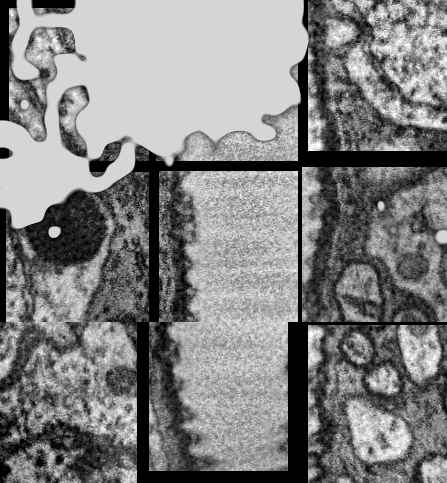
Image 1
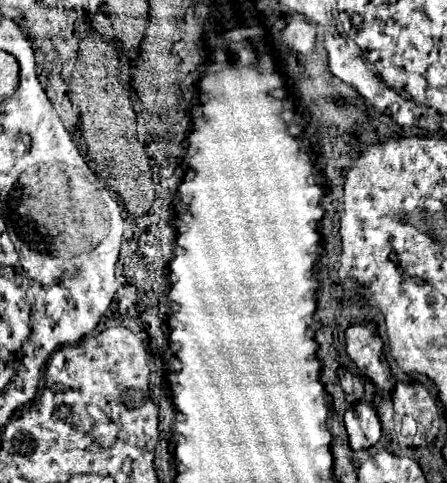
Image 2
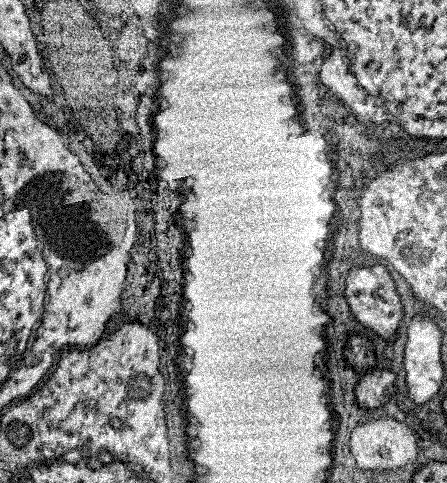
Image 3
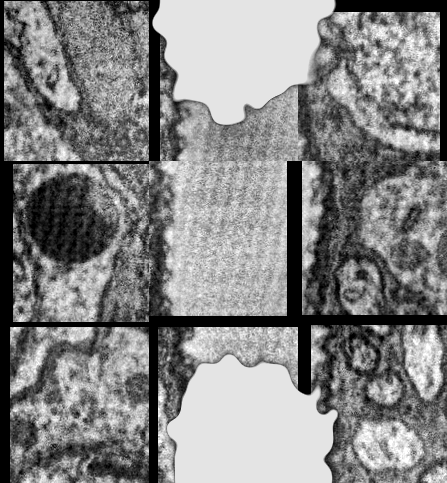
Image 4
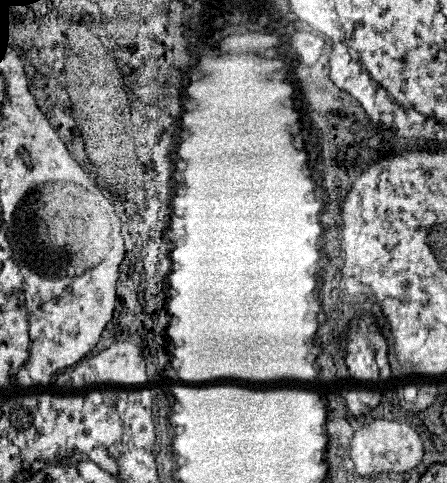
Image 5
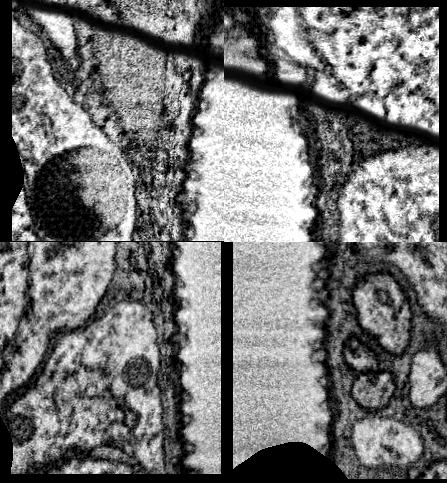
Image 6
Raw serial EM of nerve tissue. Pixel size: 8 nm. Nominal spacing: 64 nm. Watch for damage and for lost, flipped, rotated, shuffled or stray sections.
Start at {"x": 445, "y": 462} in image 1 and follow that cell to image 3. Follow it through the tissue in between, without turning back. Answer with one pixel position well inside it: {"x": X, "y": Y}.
{"x": 435, "y": 482}

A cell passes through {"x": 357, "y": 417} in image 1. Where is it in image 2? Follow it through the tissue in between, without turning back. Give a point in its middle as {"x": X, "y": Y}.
{"x": 386, "y": 477}

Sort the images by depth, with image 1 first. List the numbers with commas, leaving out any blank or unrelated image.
1, 4, 3, 6, 5, 2

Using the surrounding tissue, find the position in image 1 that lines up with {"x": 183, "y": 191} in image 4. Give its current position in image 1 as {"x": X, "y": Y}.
{"x": 204, "y": 206}

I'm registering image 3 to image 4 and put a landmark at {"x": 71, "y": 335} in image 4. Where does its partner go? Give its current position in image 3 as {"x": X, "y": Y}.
{"x": 76, "y": 333}

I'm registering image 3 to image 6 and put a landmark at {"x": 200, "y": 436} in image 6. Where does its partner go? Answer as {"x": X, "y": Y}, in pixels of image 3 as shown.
{"x": 207, "y": 461}

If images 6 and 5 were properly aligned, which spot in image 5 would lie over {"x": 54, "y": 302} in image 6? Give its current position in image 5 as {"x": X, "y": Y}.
{"x": 53, "y": 342}

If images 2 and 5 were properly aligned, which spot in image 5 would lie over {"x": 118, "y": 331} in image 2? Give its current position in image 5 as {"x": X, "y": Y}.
{"x": 119, "y": 348}

